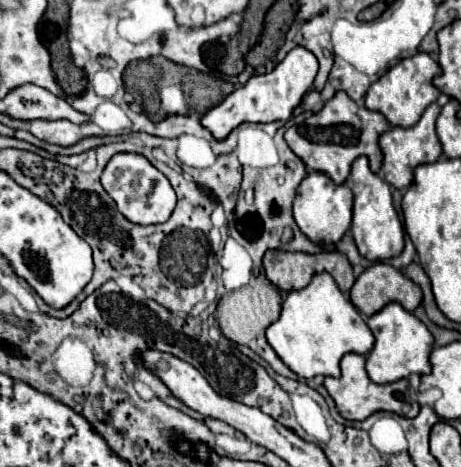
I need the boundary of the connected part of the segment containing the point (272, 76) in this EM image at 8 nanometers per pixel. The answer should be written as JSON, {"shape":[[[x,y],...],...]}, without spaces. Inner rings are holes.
{"shape":[[[296,46],[270,74],[252,76],[244,86],[236,88],[230,96],[226,96],[224,102],[214,106],[202,118],[202,124],[218,140],[224,140],[230,134],[230,130],[234,130],[242,122],[276,122],[276,120],[286,122],[292,116],[294,108],[300,106],[304,94],[310,90],[316,74],[318,74],[318,58],[304,46]]]}

